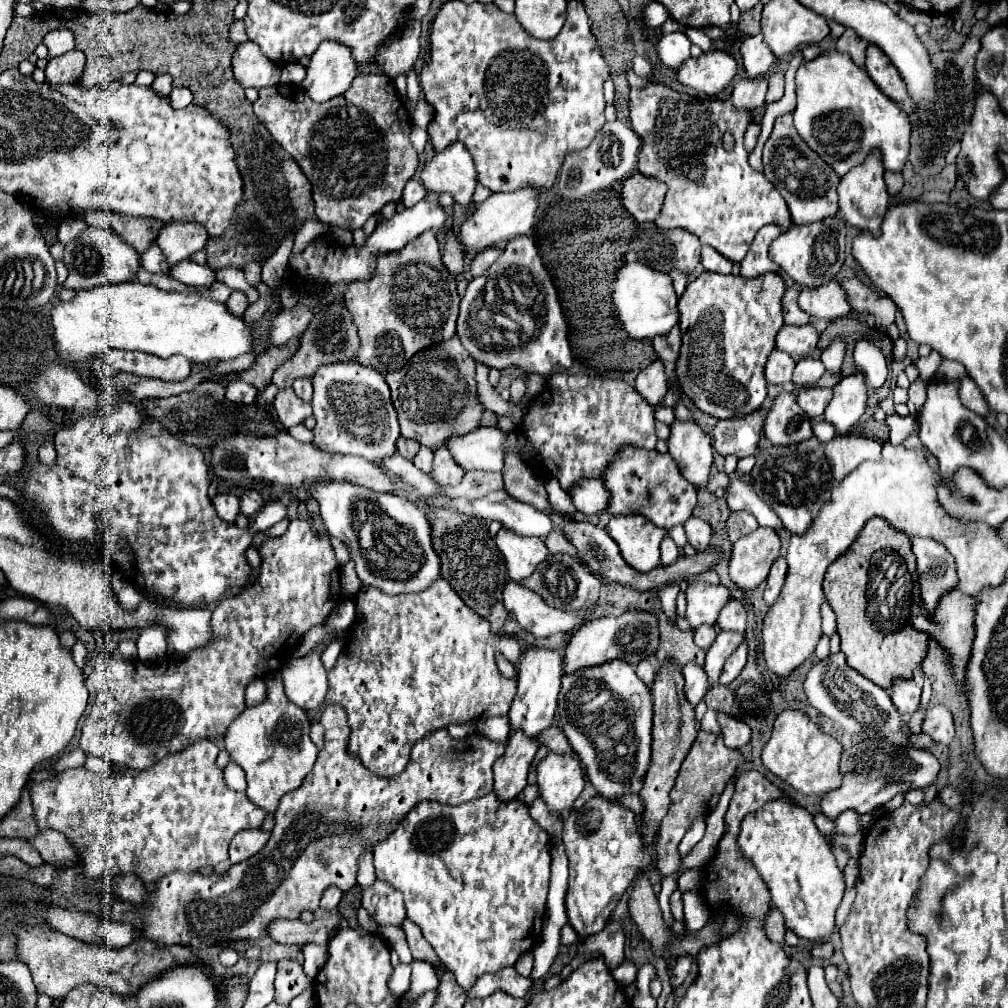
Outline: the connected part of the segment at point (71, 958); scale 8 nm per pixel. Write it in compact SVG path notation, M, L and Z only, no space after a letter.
M46 926L18 928L18 954L24 964L28 964L38 992L48 994L50 998L64 998L70 990L82 984L104 986L118 996L130 996L136 994L152 978L158 978L158 974L166 972L168 968L190 966L198 962L198 958L186 946L170 946L166 950L156 950L150 942L144 942L144 938L136 938L130 946L122 950L112 950L108 946L86 944Z

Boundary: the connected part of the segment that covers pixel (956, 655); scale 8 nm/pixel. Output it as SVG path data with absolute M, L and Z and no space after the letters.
M952 590L944 596L944 602L940 602L940 606L930 612L932 618L924 618L922 614L912 616L912 626L916 630L924 630L930 636L938 638L940 644L950 652L952 656L952 664L954 664L954 676L960 684L964 684L964 662L968 662L968 648L972 644L972 614L976 608L976 598L964 598L964 594L960 594L960 590Z

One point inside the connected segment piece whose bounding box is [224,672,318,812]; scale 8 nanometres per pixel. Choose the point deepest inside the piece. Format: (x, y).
(271, 742)

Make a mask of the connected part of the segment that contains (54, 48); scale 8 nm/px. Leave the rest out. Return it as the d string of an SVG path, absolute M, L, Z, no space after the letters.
M52 30L44 36L44 44L48 46L50 58L54 58L74 50L74 36L68 30Z

